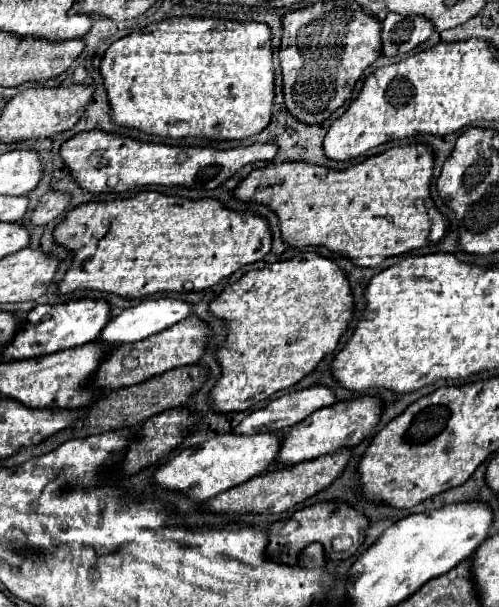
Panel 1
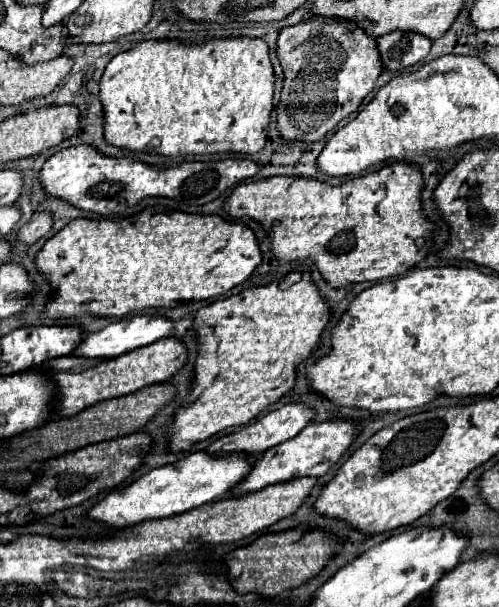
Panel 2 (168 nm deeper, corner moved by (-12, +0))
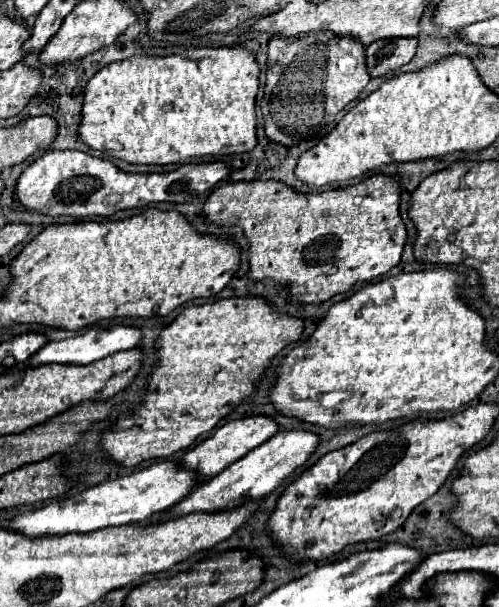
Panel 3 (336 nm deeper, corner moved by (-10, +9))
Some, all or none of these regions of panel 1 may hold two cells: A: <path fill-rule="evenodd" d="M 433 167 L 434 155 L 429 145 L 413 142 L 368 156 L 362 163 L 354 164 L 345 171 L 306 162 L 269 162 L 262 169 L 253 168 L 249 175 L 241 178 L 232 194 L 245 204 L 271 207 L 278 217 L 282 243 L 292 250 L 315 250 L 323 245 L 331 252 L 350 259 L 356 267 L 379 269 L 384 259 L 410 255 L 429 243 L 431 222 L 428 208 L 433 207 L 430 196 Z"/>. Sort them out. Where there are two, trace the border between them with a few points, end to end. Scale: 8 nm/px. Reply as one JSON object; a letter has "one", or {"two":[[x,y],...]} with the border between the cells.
{"A":"one"}

